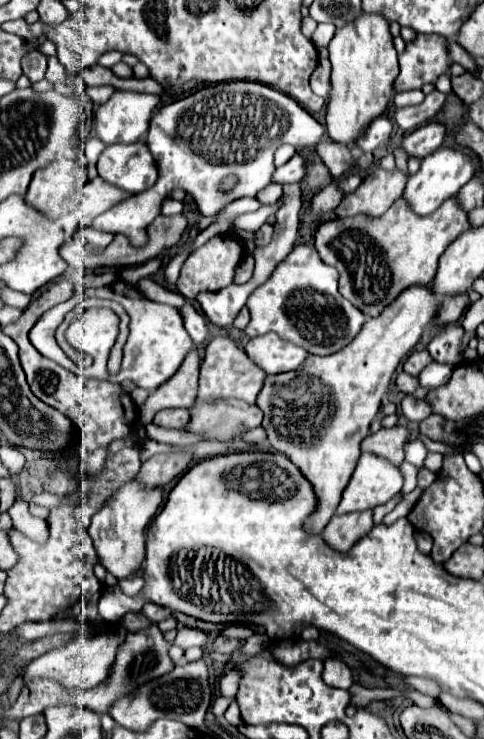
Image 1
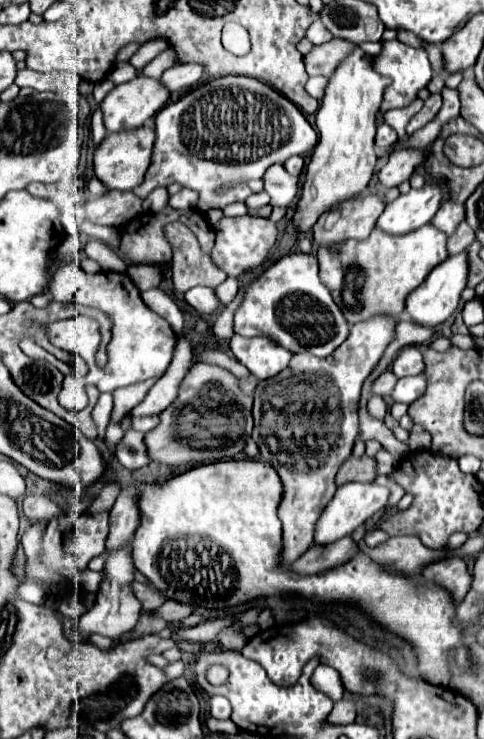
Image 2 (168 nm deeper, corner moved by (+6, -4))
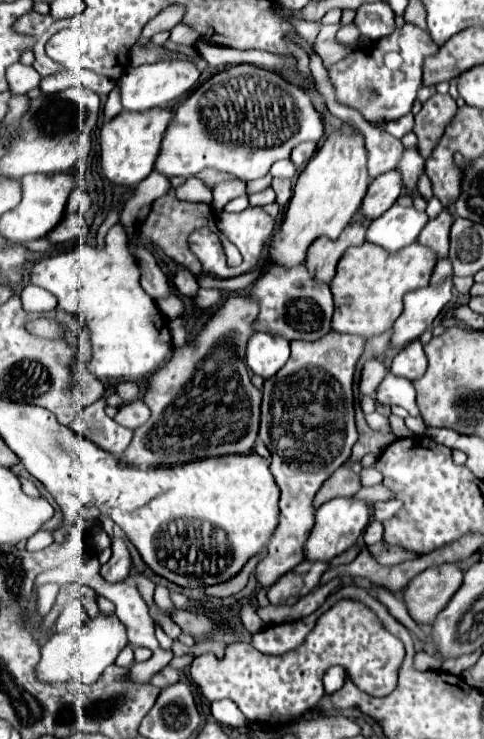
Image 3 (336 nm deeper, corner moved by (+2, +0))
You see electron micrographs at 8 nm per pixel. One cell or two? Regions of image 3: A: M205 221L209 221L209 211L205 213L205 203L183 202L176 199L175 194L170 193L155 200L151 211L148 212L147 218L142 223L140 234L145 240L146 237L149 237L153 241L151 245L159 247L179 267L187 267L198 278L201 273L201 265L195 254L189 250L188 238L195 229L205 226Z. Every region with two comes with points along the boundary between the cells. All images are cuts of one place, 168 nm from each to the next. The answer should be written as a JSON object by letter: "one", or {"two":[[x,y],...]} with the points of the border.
{"A":"one"}

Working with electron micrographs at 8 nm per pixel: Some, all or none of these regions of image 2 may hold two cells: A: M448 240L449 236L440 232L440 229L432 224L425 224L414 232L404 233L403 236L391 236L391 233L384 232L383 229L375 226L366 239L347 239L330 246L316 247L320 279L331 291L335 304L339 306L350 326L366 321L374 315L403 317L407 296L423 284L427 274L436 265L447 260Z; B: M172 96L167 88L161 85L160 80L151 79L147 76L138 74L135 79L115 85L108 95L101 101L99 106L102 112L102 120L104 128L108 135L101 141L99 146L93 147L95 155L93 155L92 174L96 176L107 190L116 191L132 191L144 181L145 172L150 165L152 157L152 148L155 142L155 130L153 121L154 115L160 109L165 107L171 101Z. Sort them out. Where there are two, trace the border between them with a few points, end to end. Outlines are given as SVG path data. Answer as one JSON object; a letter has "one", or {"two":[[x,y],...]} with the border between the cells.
{"A":"one","B":{"two":[[151,122],[147,122],[139,128],[108,134]]}}

